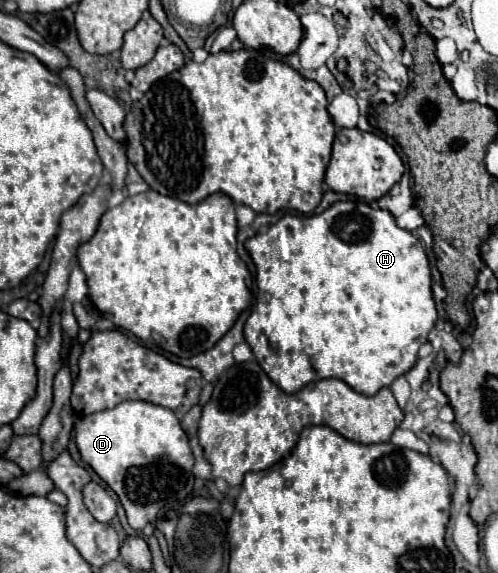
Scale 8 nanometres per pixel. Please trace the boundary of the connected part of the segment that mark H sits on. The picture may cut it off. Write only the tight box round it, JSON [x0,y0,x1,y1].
[244,201,436,395]

